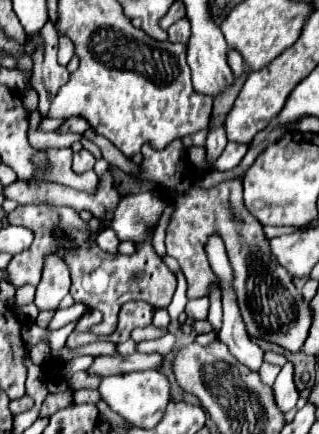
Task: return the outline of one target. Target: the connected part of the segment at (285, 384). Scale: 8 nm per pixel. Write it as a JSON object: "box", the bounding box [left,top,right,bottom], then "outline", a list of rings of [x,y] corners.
{"box":[273,362,299,414],"outline":[[[287,362],[281,368],[281,372],[273,384],[273,392],[275,392],[275,404],[279,404],[279,410],[283,414],[289,412],[291,408],[295,408],[295,404],[299,400],[299,392],[293,382],[293,364],[291,362]]]}

